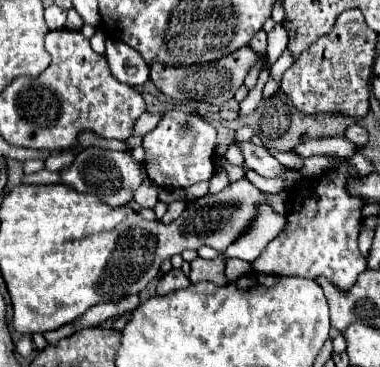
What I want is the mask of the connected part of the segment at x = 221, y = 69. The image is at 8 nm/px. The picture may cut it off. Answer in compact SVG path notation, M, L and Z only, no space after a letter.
M244 46L242 50L236 50L234 54L222 58L218 62L208 62L208 64L198 64L198 66L176 68L176 66L166 66L166 64L154 60L150 66L150 80L168 98L200 100L206 104L222 106L234 98L234 92L238 90L238 86L244 84L244 78L248 74L248 70L256 64L256 60L258 60L258 54L250 46Z

